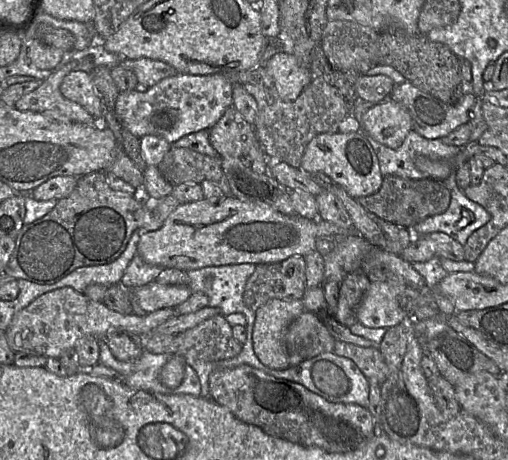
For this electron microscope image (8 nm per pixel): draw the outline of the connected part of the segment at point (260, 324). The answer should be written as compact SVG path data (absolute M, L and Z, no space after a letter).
M271 299L255 310L252 346L264 365L273 369L289 367L284 336L289 324L304 311L301 299Z

